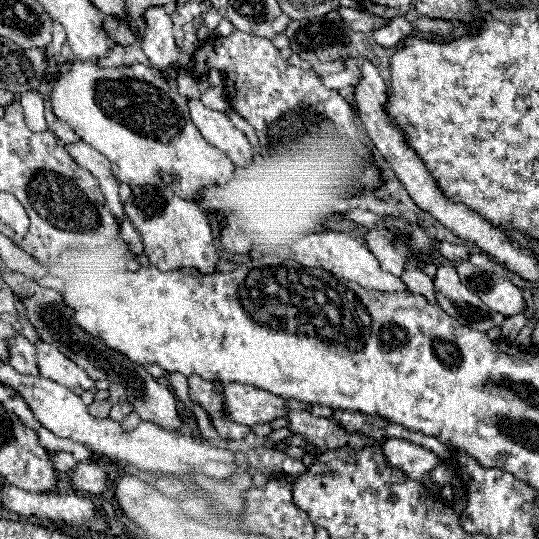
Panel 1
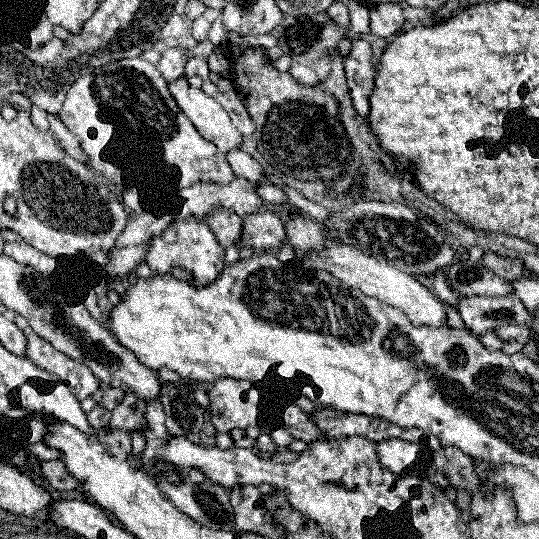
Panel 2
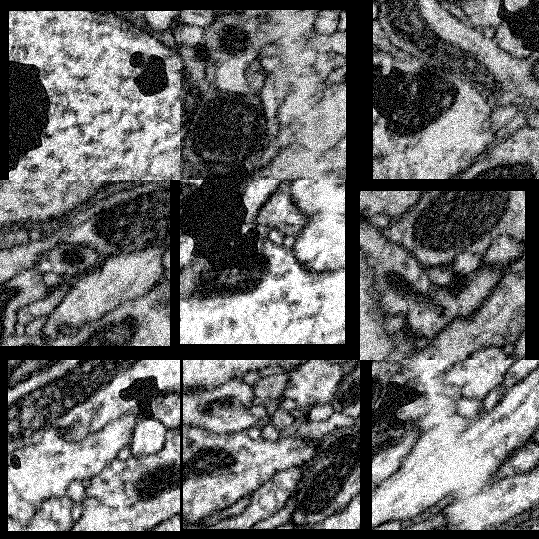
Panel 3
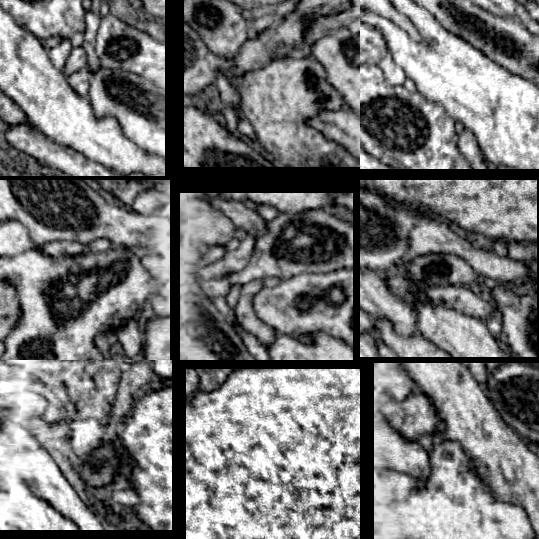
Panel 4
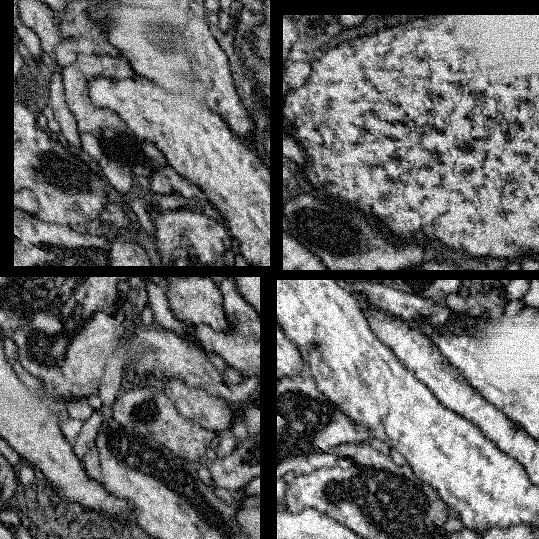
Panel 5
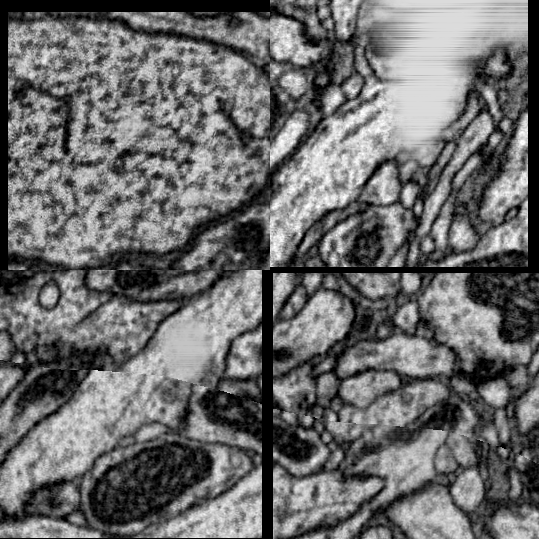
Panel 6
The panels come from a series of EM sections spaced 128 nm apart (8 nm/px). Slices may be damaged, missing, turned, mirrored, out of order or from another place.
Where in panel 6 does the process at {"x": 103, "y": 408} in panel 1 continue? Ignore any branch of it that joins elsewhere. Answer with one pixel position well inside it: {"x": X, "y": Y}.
{"x": 443, "y": 462}

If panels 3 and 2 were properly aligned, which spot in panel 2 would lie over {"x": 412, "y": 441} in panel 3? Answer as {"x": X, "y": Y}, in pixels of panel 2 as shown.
{"x": 136, "y": 459}

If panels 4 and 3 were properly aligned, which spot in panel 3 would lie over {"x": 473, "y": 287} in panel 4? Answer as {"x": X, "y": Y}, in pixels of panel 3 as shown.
{"x": 50, "y": 277}

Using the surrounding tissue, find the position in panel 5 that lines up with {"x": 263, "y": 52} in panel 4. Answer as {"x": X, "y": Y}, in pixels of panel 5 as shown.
{"x": 82, "y": 46}

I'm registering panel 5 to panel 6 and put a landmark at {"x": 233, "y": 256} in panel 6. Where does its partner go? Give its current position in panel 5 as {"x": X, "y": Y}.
{"x": 325, "y": 249}

